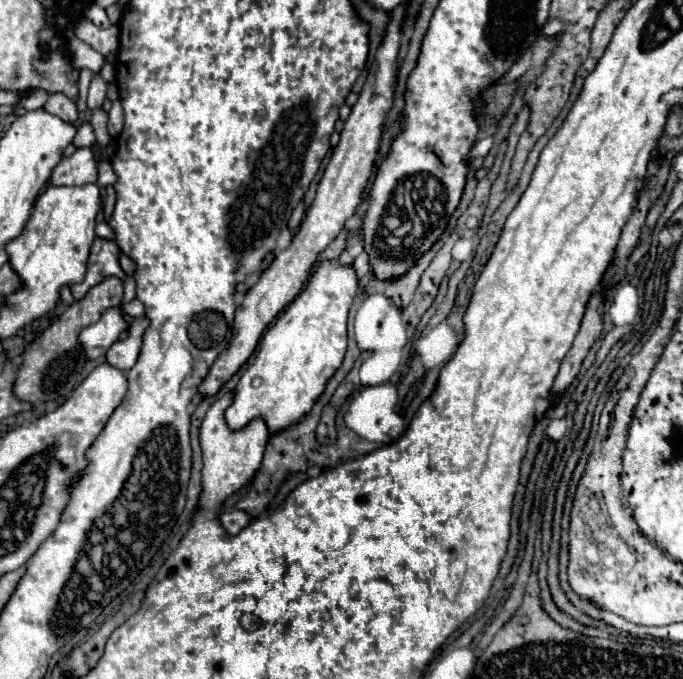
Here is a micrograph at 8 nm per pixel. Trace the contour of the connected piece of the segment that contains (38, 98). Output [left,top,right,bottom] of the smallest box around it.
[20,89,48,109]

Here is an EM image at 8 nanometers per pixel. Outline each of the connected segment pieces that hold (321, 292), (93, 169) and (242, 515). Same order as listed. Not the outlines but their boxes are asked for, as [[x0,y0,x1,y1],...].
[[224,261,358,437],[50,147,98,185],[220,509,252,535]]

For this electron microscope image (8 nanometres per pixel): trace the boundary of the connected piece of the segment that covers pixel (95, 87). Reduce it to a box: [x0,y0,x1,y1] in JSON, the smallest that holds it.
[88,75,106,111]

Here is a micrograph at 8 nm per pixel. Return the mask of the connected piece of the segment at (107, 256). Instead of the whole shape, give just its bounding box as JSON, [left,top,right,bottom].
[70,239,126,301]

